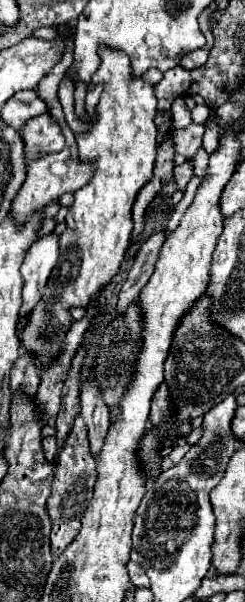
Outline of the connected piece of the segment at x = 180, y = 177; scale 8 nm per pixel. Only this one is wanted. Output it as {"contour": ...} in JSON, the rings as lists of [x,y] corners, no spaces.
{"contour":[[[182,163],[178,167],[174,167],[174,181],[176,181],[176,187],[180,191],[186,189],[190,179],[192,179],[192,165],[190,163]]]}

